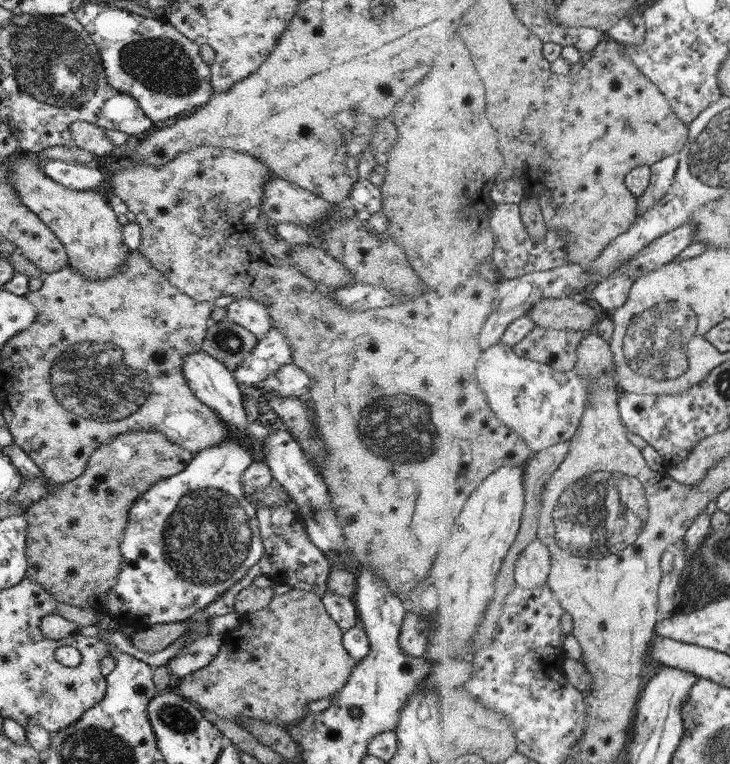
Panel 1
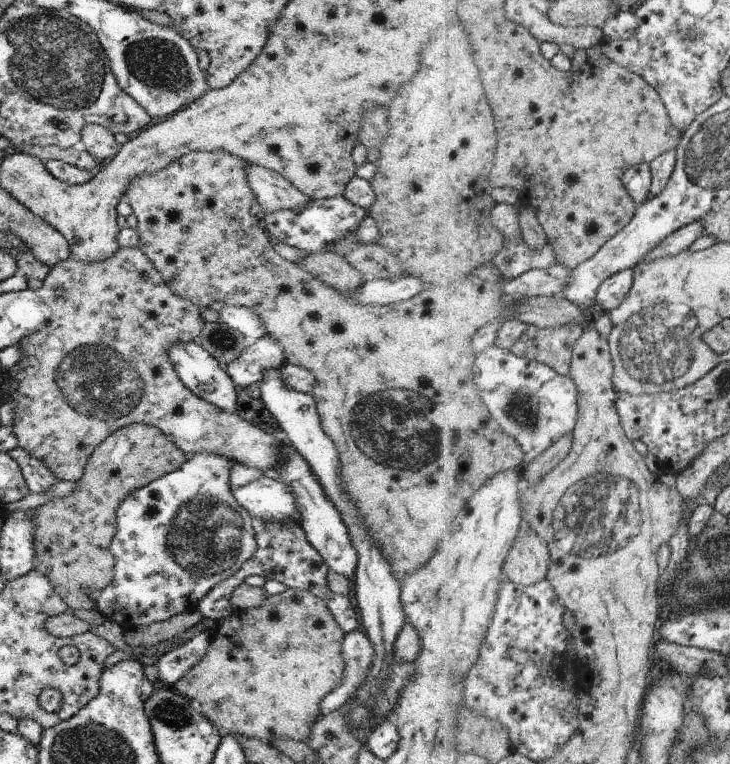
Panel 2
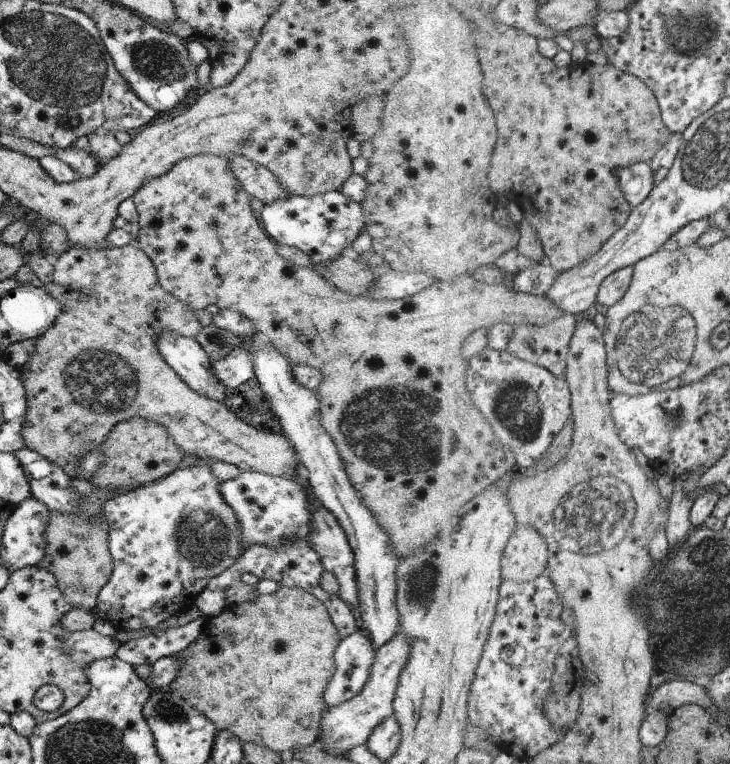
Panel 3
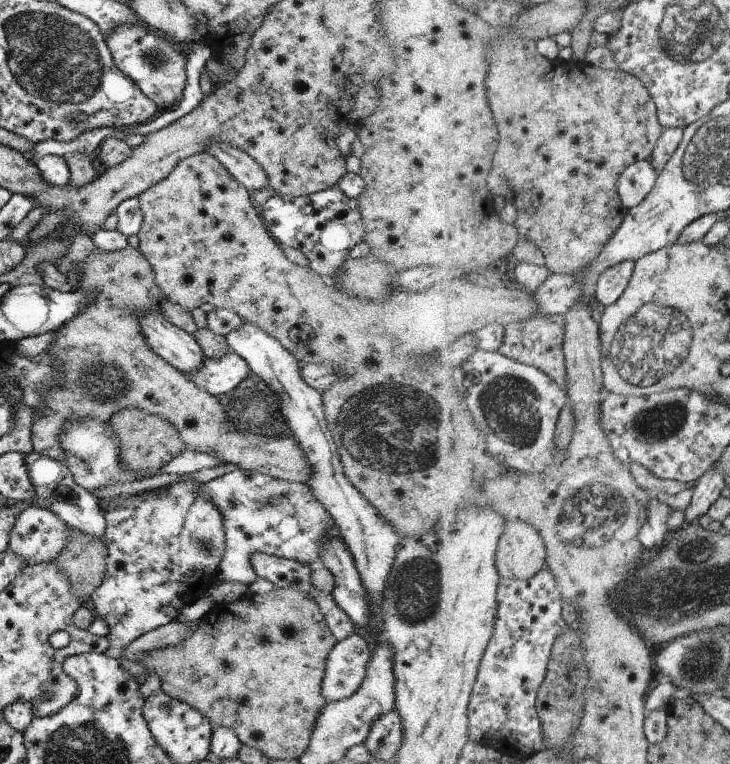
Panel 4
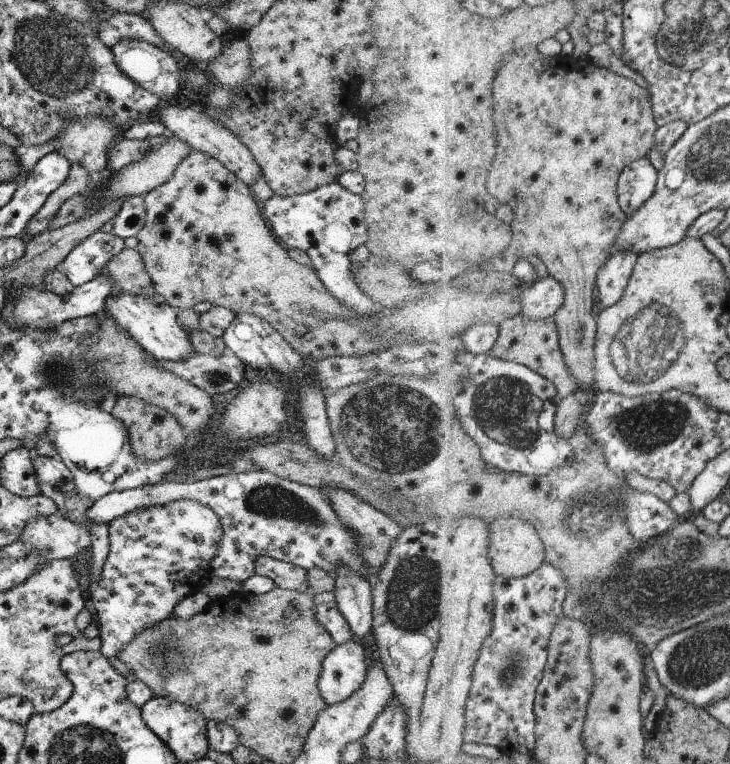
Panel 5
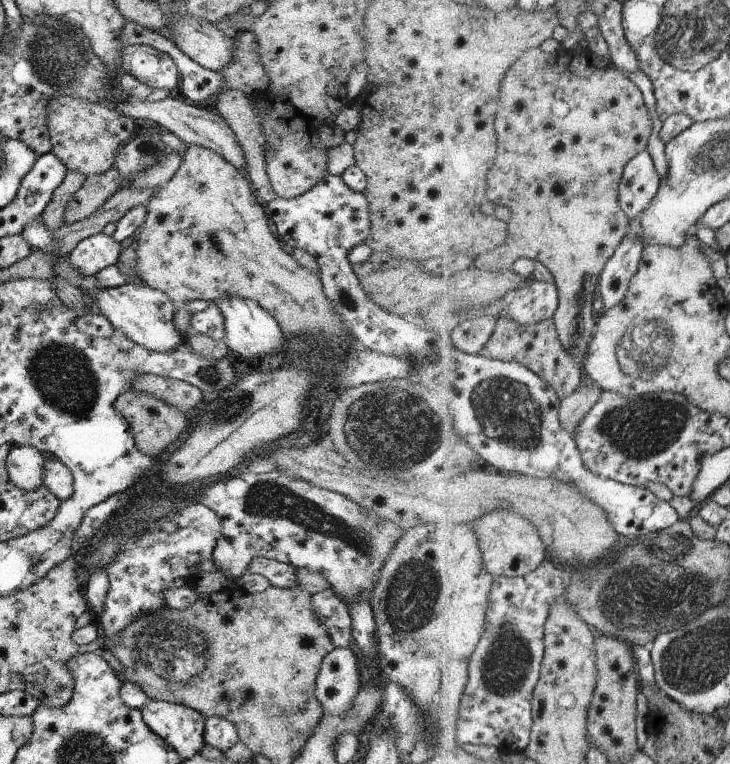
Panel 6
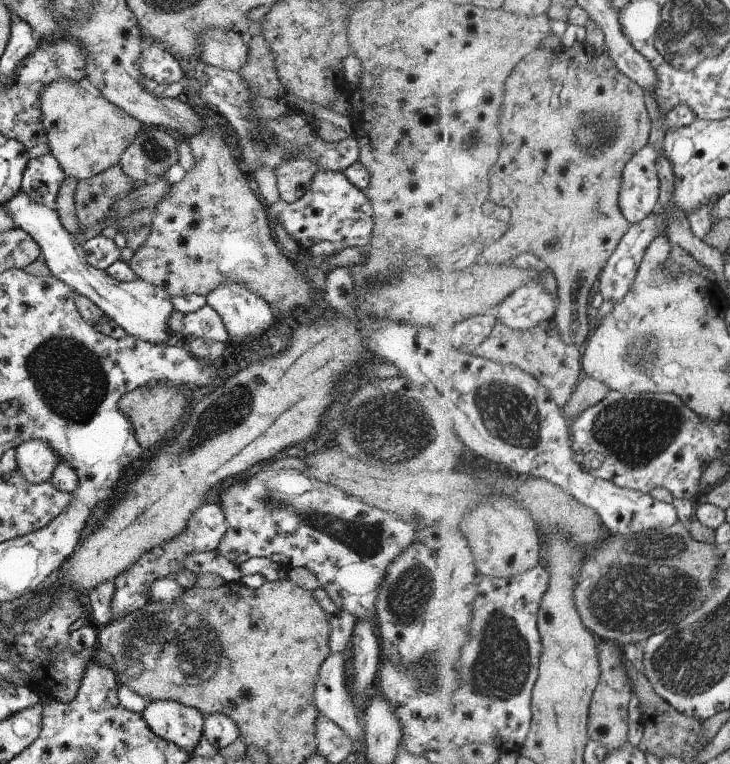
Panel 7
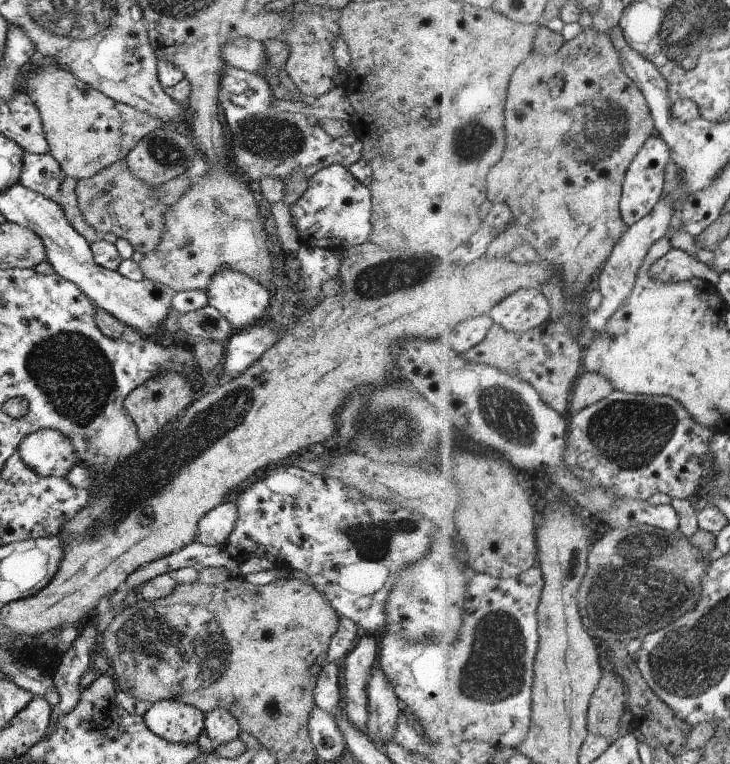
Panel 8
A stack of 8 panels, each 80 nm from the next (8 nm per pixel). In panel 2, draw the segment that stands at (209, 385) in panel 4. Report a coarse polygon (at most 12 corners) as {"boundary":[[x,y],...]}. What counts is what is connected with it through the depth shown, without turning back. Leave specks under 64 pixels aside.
{"boundary":[[265,334],[223,370],[237,386],[260,382],[285,362]]}

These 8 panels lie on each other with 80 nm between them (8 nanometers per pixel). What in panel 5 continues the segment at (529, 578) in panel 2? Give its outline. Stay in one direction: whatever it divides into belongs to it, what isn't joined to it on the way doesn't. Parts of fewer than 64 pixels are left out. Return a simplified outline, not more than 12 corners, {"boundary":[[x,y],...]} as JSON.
{"boundary":[[490,522],[490,558],[498,575],[526,577],[545,564],[532,522]]}

